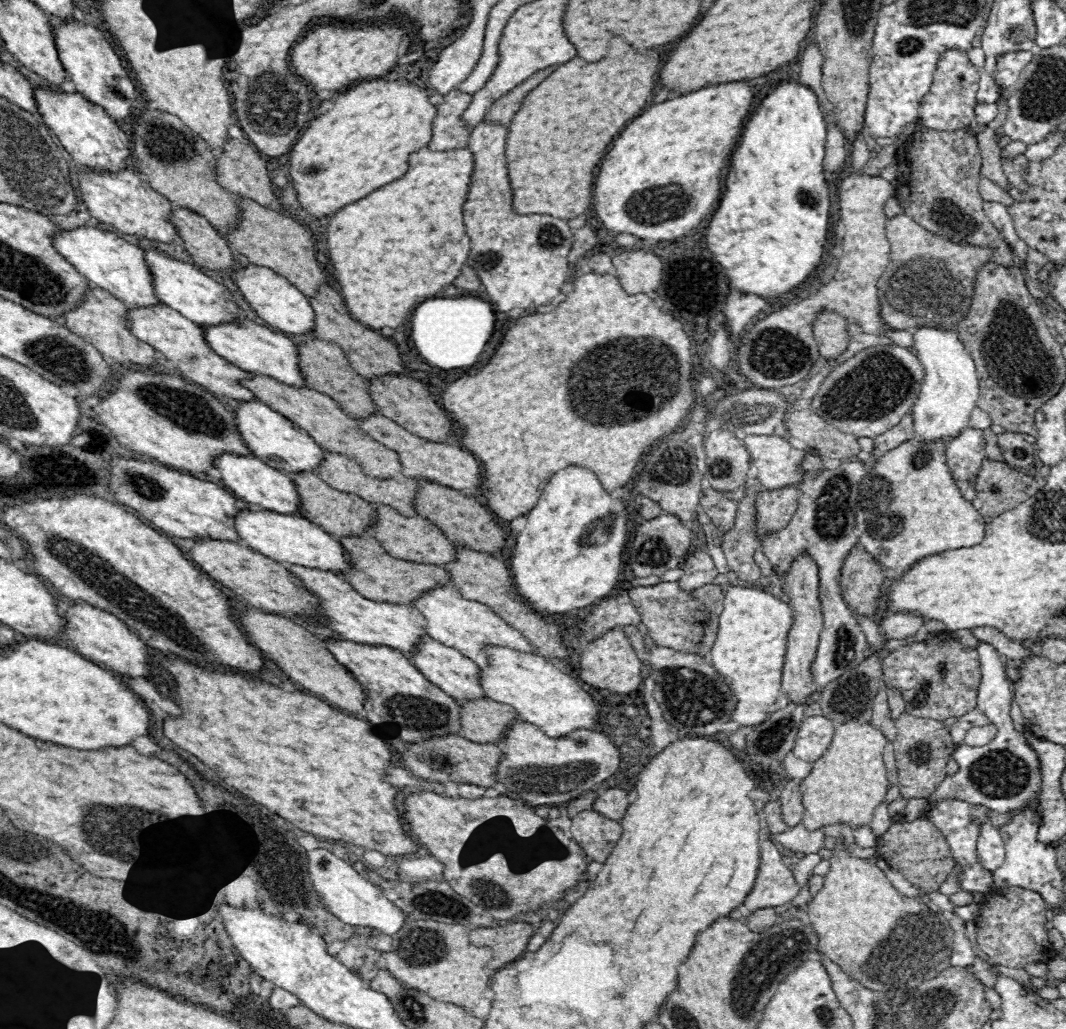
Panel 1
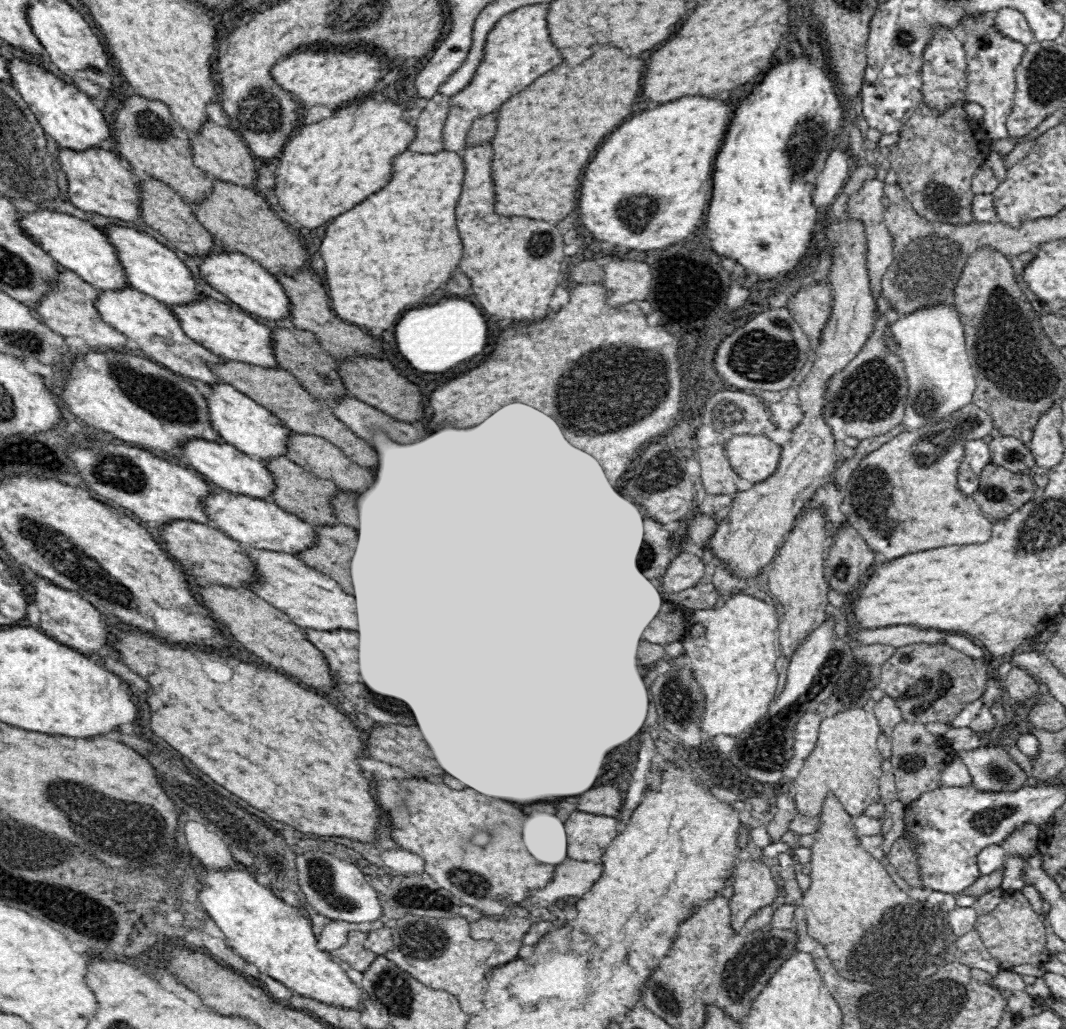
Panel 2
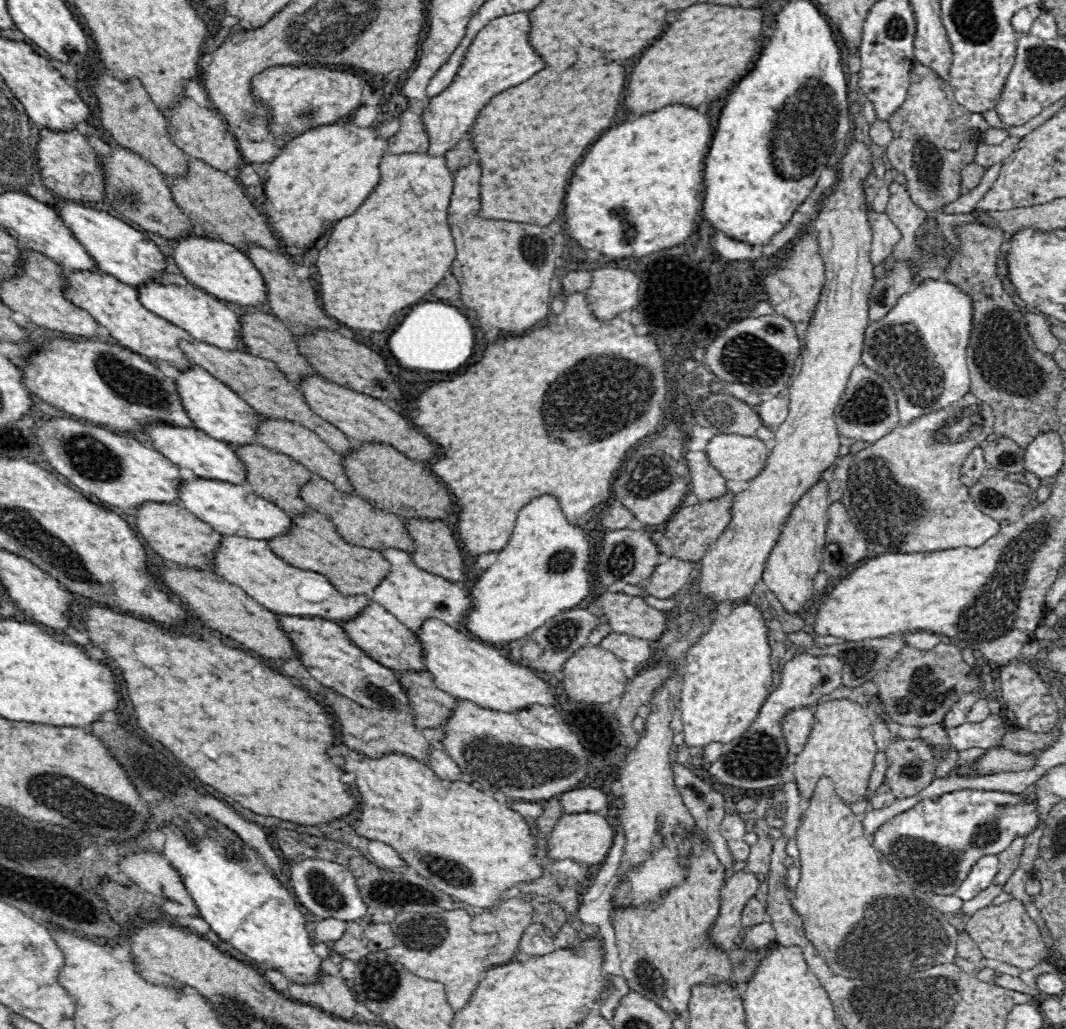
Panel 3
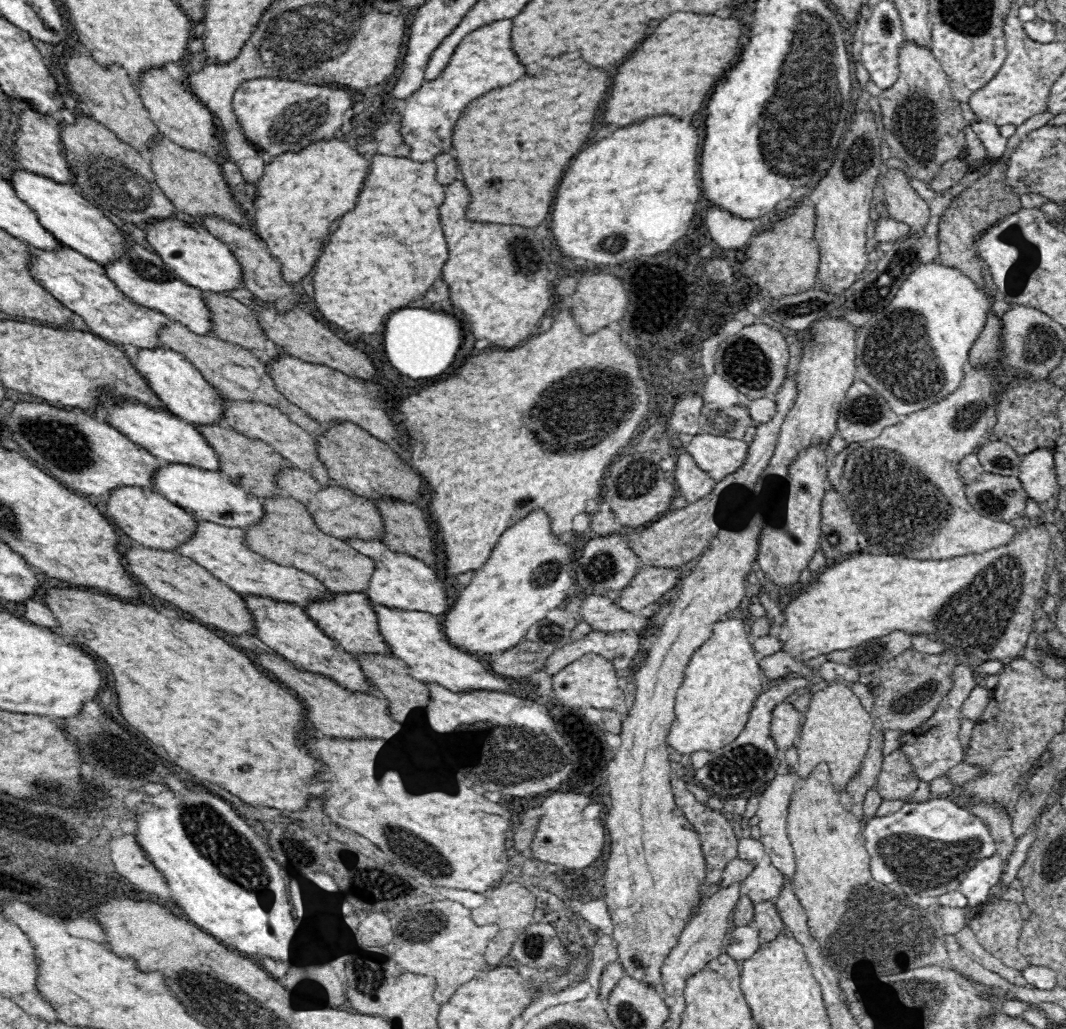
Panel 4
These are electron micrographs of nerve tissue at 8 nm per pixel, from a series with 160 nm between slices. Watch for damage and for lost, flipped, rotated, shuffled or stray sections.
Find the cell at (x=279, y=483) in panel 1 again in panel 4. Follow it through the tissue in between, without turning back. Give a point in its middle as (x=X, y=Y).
(x=169, y=439)

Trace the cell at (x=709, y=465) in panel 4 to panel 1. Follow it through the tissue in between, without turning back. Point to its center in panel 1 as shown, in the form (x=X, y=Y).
(x=777, y=464)

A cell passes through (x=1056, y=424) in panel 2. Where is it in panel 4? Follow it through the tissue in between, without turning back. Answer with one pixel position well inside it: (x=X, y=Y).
(x=1038, y=477)

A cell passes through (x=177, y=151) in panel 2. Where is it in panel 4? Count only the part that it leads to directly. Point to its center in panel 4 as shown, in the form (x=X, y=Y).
(x=107, y=95)

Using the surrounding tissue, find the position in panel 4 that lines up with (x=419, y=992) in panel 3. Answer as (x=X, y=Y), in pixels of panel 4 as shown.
(x=419, y=992)

